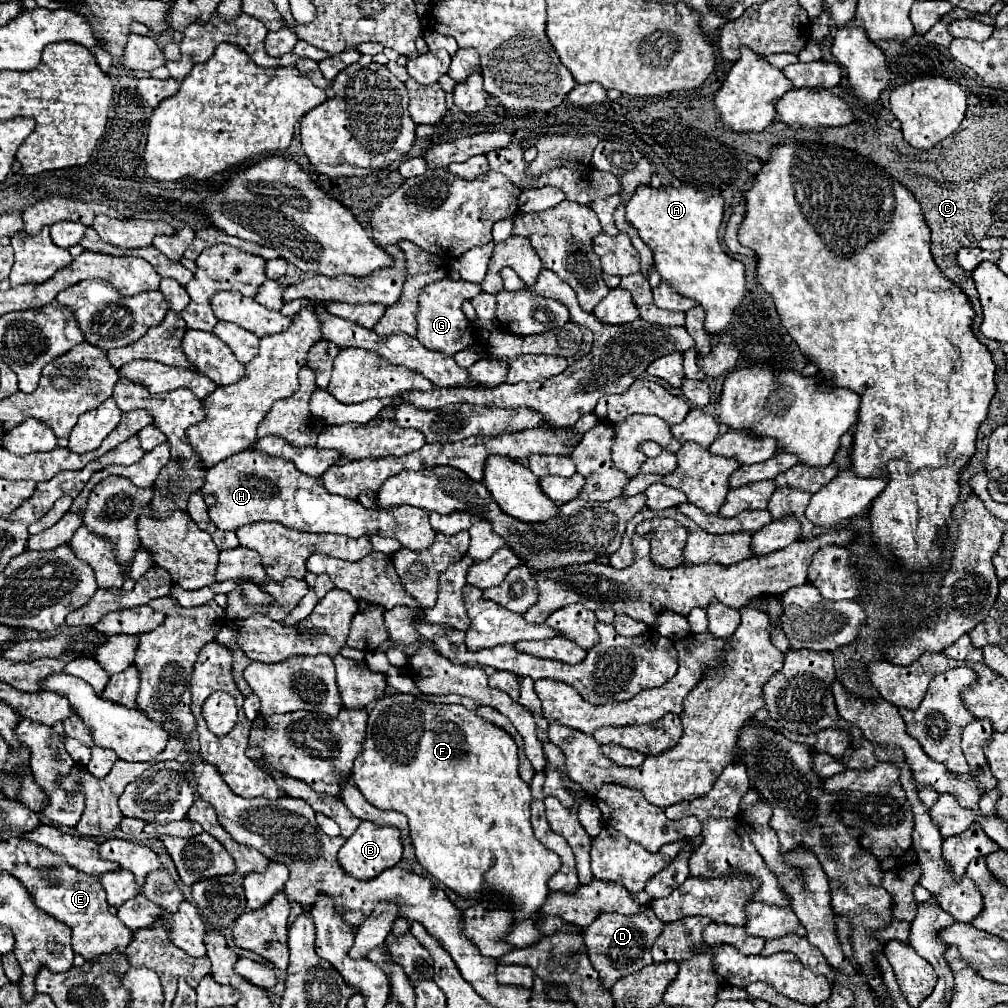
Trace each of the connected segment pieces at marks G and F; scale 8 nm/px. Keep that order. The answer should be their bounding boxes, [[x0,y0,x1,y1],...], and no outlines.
[[418,278,480,356],[352,694,562,948]]

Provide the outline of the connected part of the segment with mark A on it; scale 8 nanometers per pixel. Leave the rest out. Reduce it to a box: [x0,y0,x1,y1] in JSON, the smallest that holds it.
[626,186,746,334]

